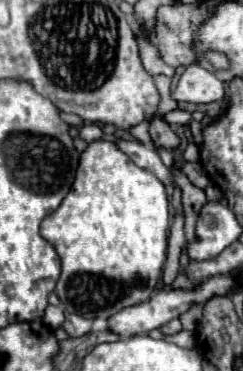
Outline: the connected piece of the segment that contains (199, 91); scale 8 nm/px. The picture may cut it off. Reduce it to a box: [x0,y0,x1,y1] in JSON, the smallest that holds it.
[172,64,224,104]

